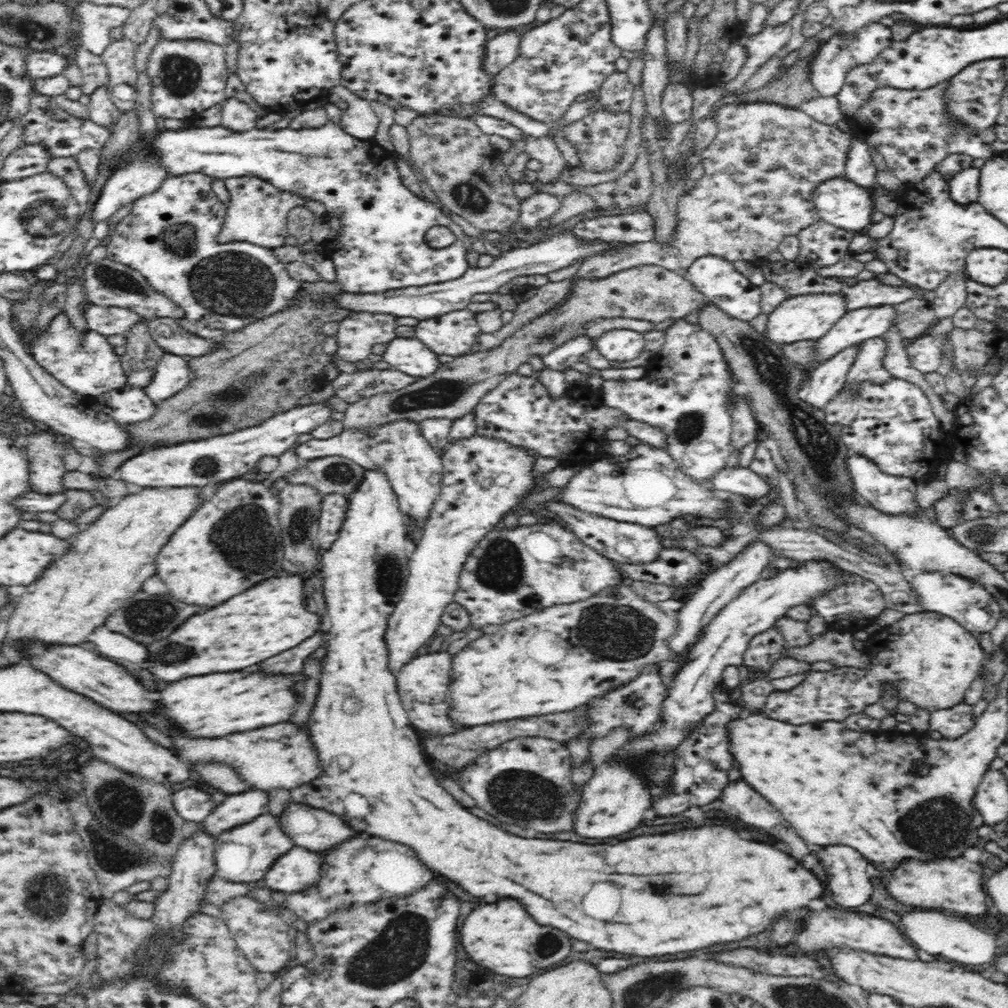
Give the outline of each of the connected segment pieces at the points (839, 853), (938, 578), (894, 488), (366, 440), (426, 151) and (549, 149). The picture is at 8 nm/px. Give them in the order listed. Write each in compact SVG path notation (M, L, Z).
M828 846L820 850L820 862L826 870L828 890L844 908L856 908L872 896L872 882L866 874L868 862L850 846Z
M921 571L910 583L918 593L918 603L926 612L935 612L953 618L958 624L973 634L991 632L998 619L1002 617L1002 607L976 580L964 575Z
M850 453L847 458L847 468L853 481L853 489L864 506L874 506L874 509L886 515L908 515L918 513L921 506L916 502L917 484L912 478L895 477L885 474L870 459Z
M397 420L380 426L362 427L358 430L344 429L338 436L326 440L312 438L294 448L300 461L341 457L358 464L362 469L384 473L396 493L399 510L408 519L407 537L410 537L410 547L416 546L422 536L428 514L439 497L442 480L444 480L441 455L426 441L417 422Z
M450 115L419 116L408 126L409 156L425 176L425 180L450 212L462 216L466 222L482 231L503 233L519 220L521 200L514 195L512 186L514 181L508 178L507 166L502 163L502 152L495 149L489 141L489 135L471 118L455 118Z
M548 135L540 138L529 137L524 151L529 154L529 158L535 158L541 162L543 169L538 171L538 179L542 179L542 181L553 182L562 170L568 167L556 146L556 141Z

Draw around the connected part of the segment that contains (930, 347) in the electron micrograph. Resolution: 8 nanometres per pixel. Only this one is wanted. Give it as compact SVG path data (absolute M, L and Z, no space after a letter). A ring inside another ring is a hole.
M929 334L917 337L906 343L906 352L912 366L925 375L939 370L942 358L942 347Z

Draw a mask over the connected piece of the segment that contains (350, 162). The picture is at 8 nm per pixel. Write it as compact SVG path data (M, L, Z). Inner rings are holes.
M329 122L324 124L324 126L312 130L310 130L310 128L304 128L304 130L290 130L290 128L284 128L284 130L256 128L247 130L244 132L244 134L238 134L238 132L231 131L222 125L213 126L210 128L195 127L178 130L170 130L162 127L159 132L154 134L154 136L138 138L138 140L134 142L134 146L132 146L132 148L130 148L130 150L128 150L128 152L126 152L126 154L124 154L124 156L122 156L122 158L116 162L114 170L123 168L123 166L127 165L134 157L142 156L154 157L154 159L156 159L156 163L160 165L160 168L164 169L164 171L168 171L169 175L180 176L183 174L202 172L210 177L214 177L215 179L220 179L221 181L225 178L252 176L269 182L272 186L278 188L278 190L293 192L298 196L307 198L307 200L318 200L318 202L322 202L326 208L324 217L327 221L327 224L330 225L330 232L328 238L321 242L321 252L325 253L326 256L332 259L332 262L335 266L337 281L342 285L342 288L346 293L380 293L387 290L438 284L441 282L448 282L449 280L456 280L469 269L467 258L468 250L464 248L464 239L466 238L464 231L462 231L462 228L458 224L454 223L454 221L452 221L448 215L445 215L442 210L438 209L432 201L422 198L422 194L420 193L414 193L410 191L410 188L406 187L402 183L402 178L400 177L398 168L396 167L396 154L378 145L374 138L358 139L350 136L350 134L346 133L346 131L338 123ZM436 225L445 226L455 234L454 244L448 246L447 248L438 250L428 246L428 243L426 243L425 239L426 232Z

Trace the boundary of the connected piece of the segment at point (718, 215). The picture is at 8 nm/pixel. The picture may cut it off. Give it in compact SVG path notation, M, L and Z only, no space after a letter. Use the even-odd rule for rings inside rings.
M725 99L716 109L716 113L712 117L717 124L717 133L714 140L703 149L698 155L704 166L703 176L697 180L696 185L688 192L682 195L678 200L678 210L676 210L676 230L674 236L668 244L660 244L658 242L636 242L636 244L622 243L620 249L613 249L608 253L591 257L586 259L580 265L578 272L573 278L606 278L620 270L627 268L634 268L640 265L656 265L661 266L672 271L686 270L696 259L702 256L713 255L728 261L738 262L738 260L745 260L754 264L762 264L766 261L766 257L778 249L782 249L784 238L797 235L802 229L813 225L821 218L815 210L814 206L814 189L822 182L830 180L830 178L844 177L846 168L847 154L851 145L851 140L855 135L852 132L846 133L838 129L836 125L828 125L817 122L808 114L801 112L797 108L787 108L786 106L779 106L772 102L748 102L748 104L734 104L731 99Z

